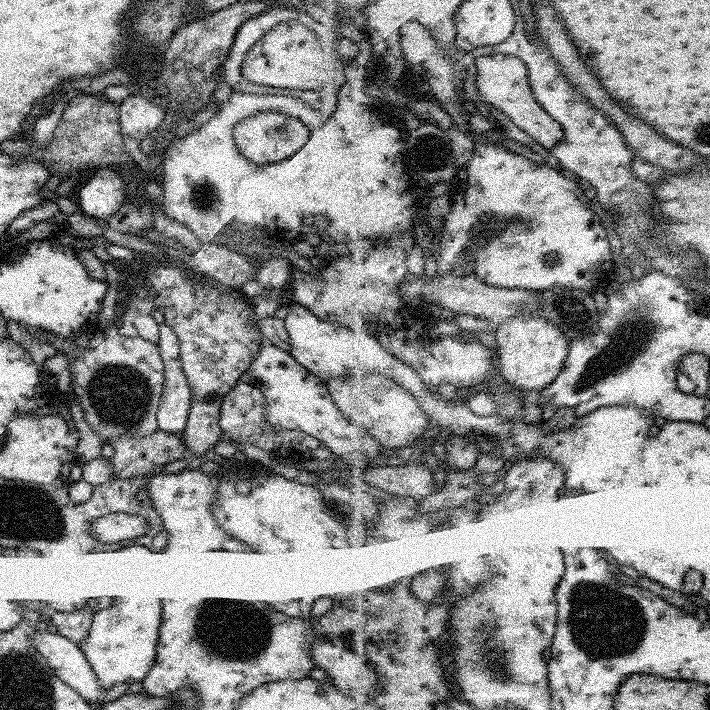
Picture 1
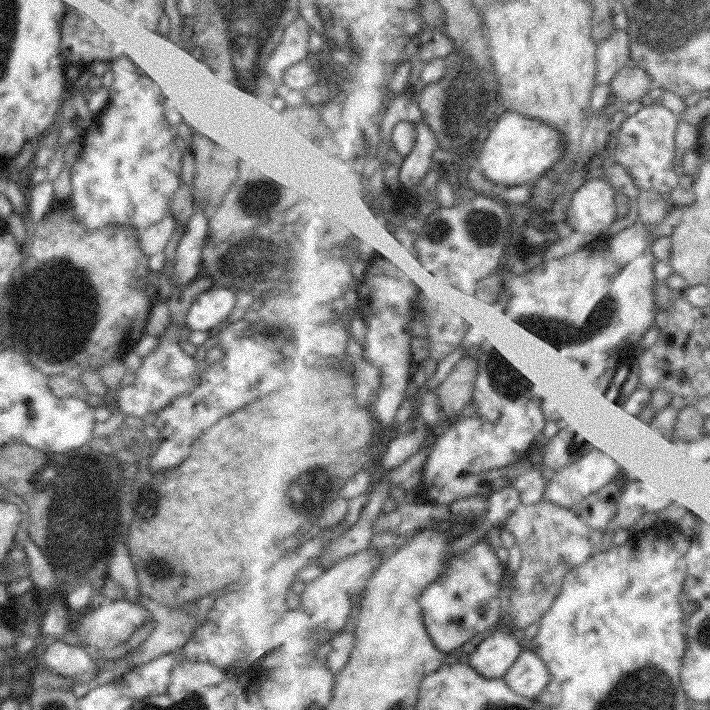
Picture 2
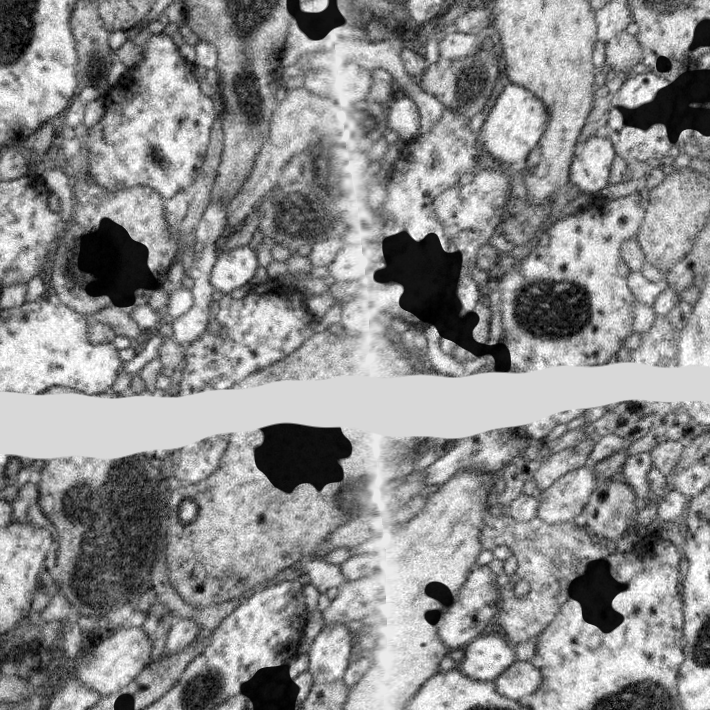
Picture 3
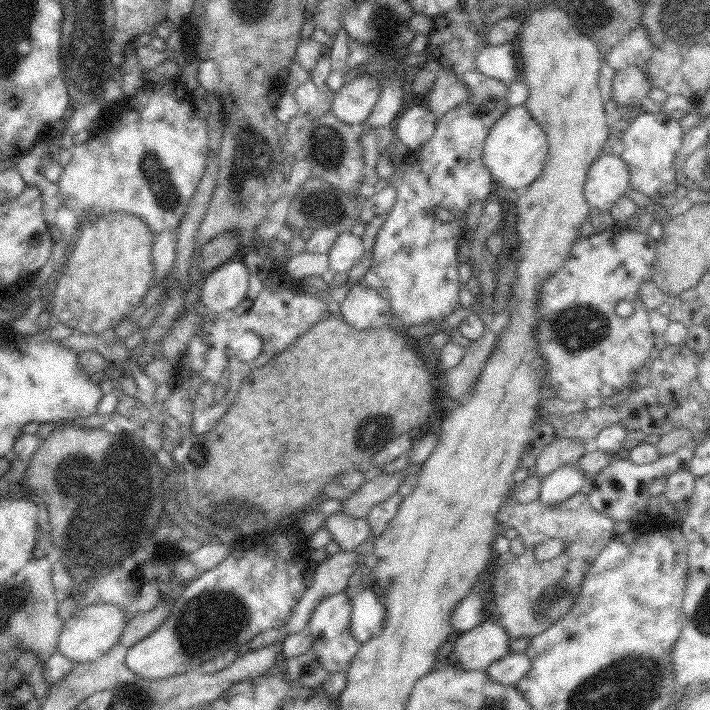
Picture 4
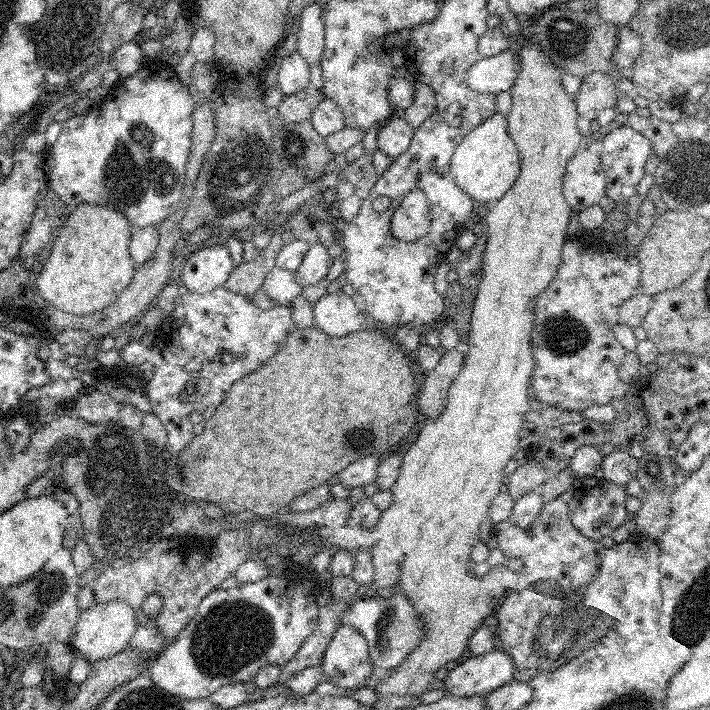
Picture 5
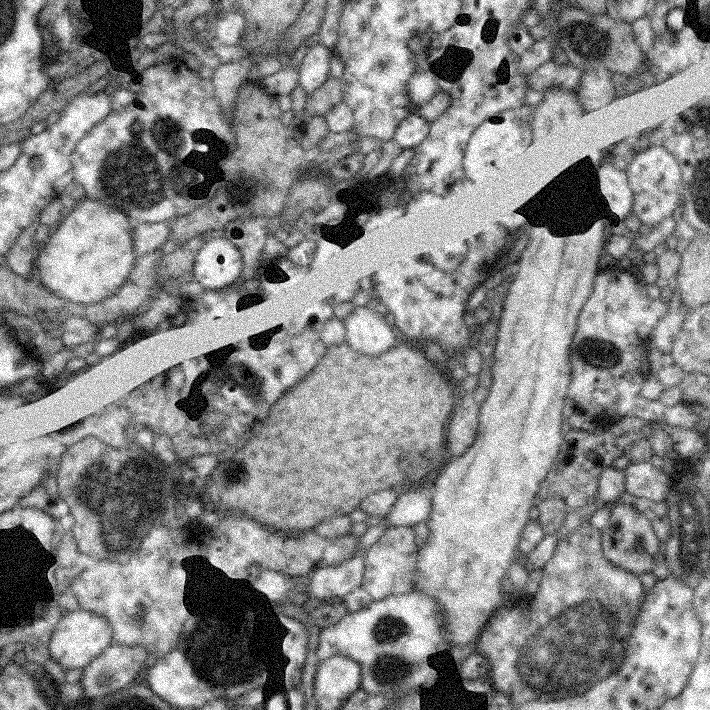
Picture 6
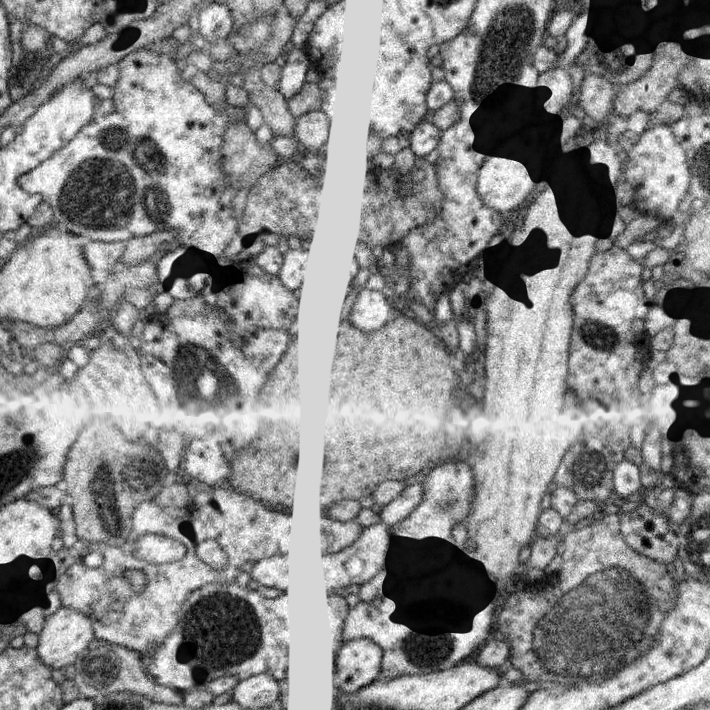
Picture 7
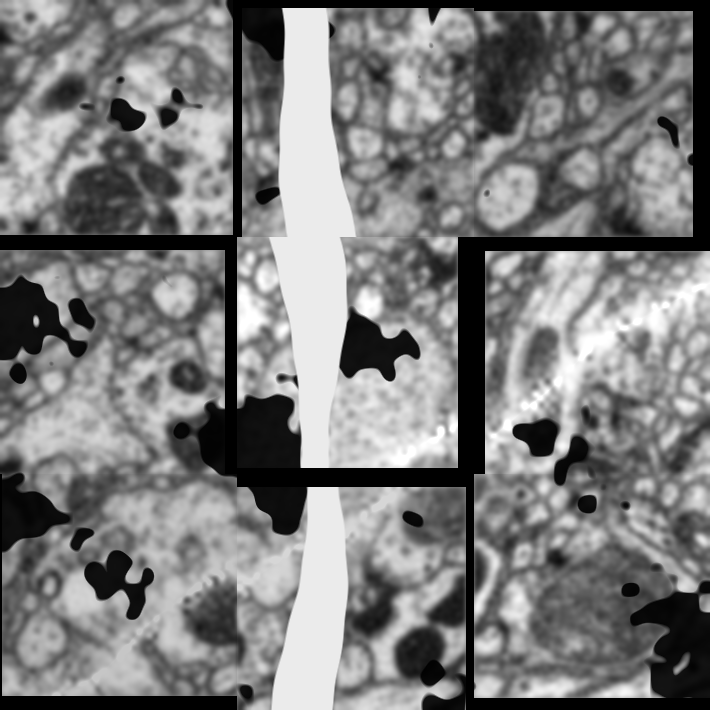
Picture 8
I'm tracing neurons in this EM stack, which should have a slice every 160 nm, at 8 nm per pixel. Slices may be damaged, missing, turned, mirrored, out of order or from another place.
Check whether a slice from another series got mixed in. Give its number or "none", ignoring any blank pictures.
1

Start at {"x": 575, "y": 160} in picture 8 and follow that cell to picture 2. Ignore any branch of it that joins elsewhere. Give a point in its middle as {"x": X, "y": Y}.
{"x": 593, "y": 211}

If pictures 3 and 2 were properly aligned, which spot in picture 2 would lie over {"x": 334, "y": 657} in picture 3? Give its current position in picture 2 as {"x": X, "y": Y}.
{"x": 324, "y": 633}

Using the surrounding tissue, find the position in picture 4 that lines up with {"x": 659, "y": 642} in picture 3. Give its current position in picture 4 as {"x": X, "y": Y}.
{"x": 663, "y": 610}

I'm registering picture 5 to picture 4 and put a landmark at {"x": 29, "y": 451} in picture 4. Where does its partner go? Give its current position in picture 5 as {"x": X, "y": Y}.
{"x": 14, "y": 430}

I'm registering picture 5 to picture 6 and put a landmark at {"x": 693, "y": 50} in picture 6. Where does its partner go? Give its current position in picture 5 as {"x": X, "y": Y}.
{"x": 679, "y": 57}

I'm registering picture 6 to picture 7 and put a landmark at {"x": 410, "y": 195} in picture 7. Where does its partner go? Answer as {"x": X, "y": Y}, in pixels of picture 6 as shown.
{"x": 399, "y": 181}

